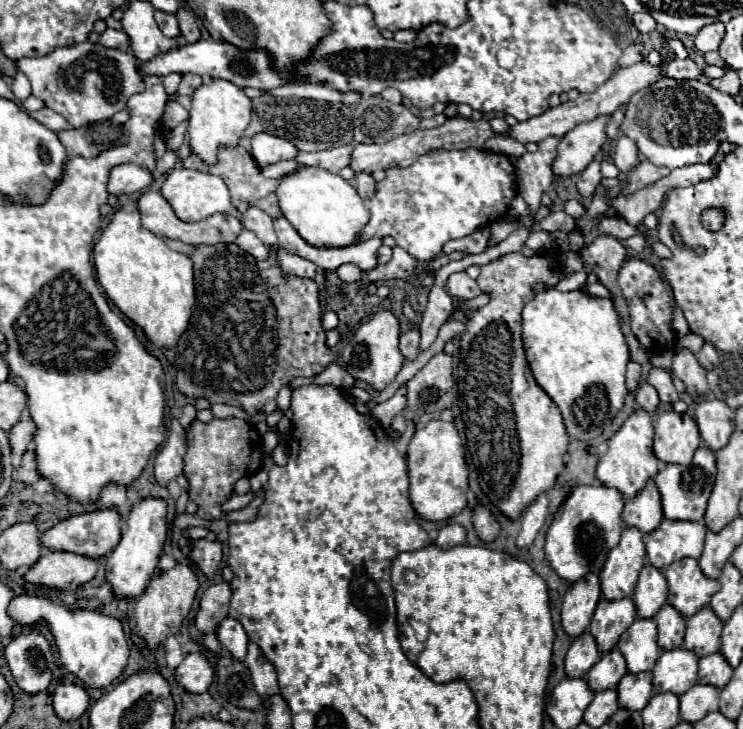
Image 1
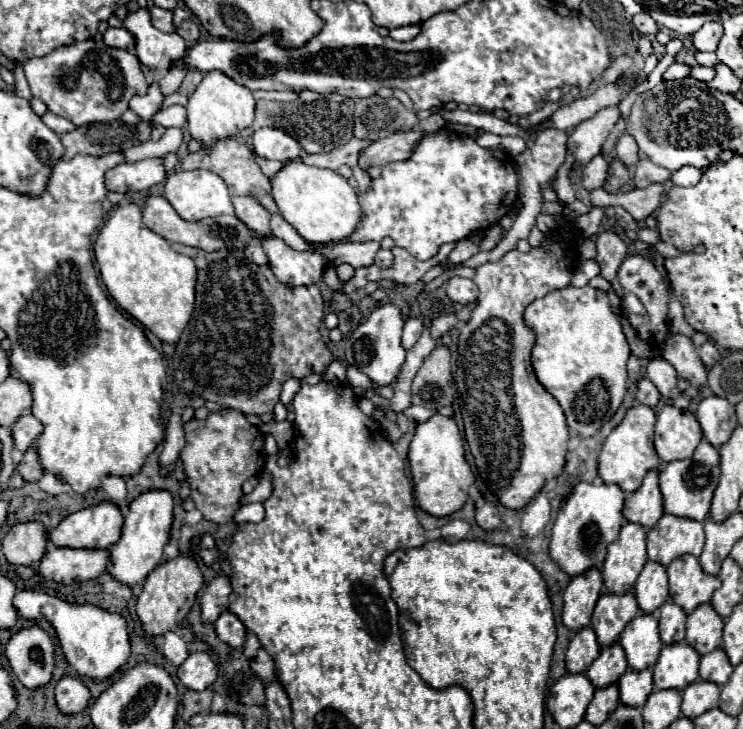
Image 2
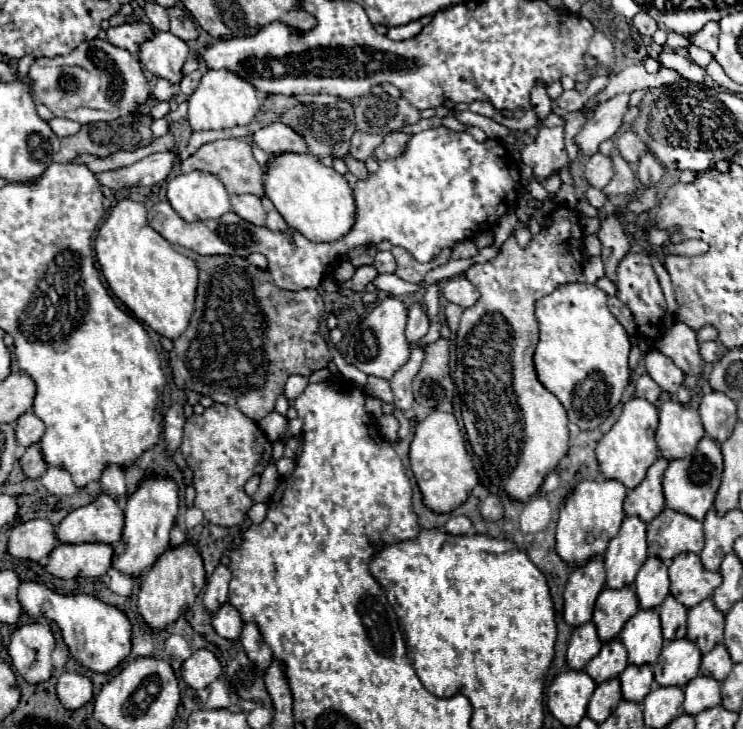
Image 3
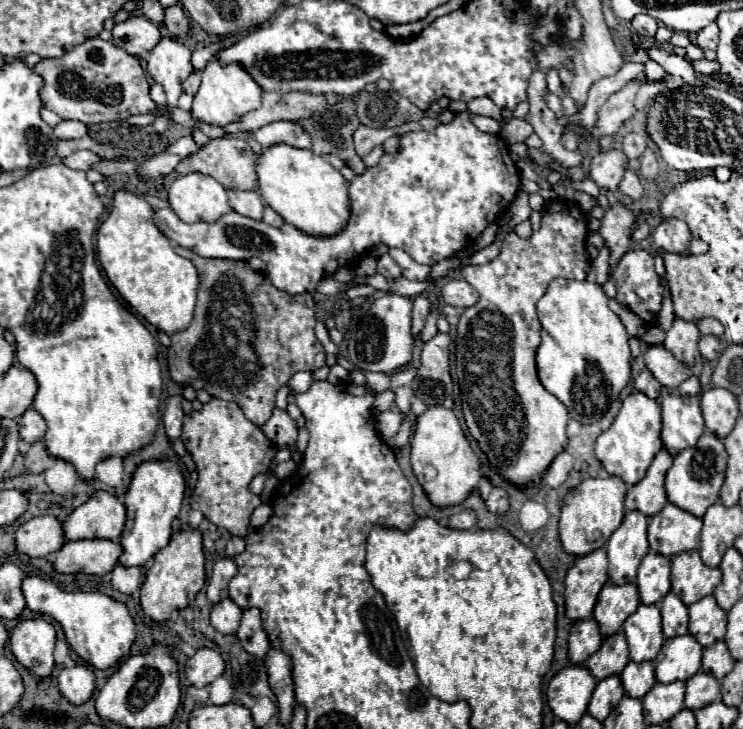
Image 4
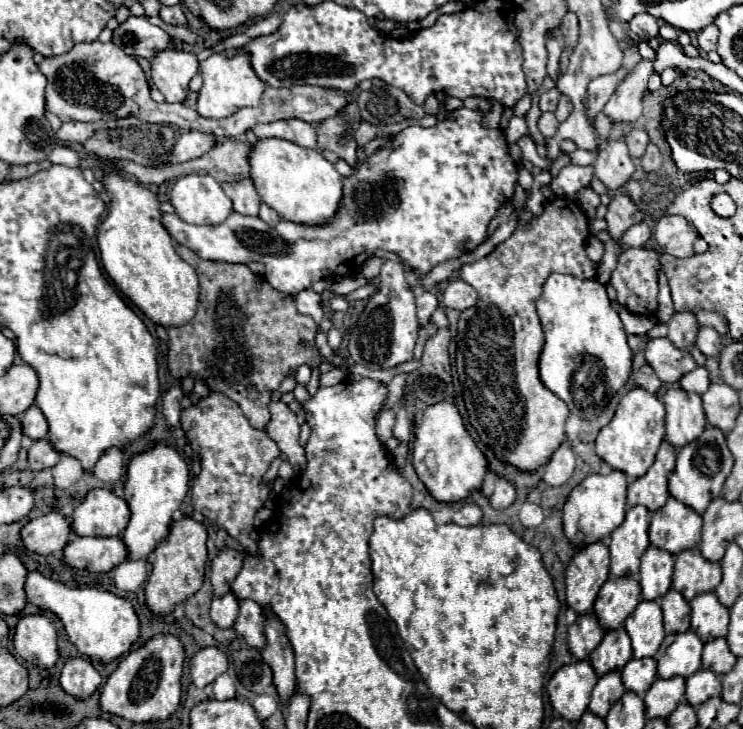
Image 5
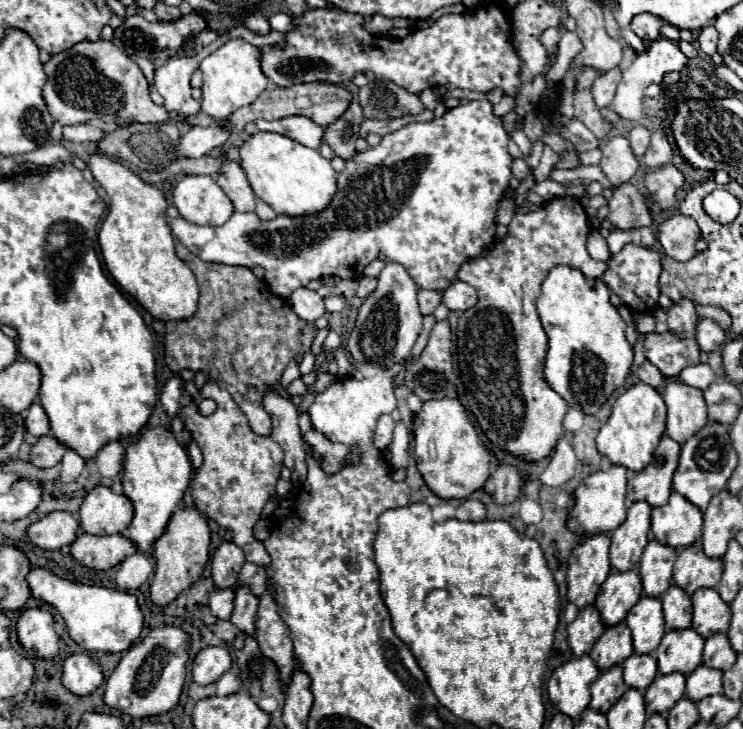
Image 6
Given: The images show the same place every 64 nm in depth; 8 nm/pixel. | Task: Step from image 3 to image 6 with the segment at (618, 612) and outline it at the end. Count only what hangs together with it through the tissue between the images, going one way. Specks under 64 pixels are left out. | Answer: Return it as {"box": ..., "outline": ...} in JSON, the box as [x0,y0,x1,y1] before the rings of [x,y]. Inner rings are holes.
{"box":[596,570,642,626],"outline":[[[612,570],[608,580],[602,584],[598,596],[596,596],[596,610],[602,616],[602,622],[606,626],[620,624],[628,610],[640,600],[642,596],[642,582],[636,570],[618,572]]]}

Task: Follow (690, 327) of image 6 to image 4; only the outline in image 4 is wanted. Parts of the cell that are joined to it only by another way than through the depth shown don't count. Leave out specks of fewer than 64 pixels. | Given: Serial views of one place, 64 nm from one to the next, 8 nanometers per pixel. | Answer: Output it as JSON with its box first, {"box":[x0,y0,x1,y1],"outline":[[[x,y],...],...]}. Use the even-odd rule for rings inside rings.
{"box":[664,318,700,368],"outline":[[[676,318],[672,328],[666,332],[664,348],[668,352],[672,352],[682,364],[692,368],[694,360],[700,356],[698,354],[698,340],[700,340],[698,326],[692,322]]]}

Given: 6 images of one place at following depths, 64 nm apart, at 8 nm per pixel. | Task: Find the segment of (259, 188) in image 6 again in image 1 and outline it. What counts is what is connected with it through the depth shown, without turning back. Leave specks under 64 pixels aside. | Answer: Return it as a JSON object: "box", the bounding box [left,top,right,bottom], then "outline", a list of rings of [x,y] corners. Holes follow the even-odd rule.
{"box":[276,168,370,248],"outline":[[[300,168],[296,174],[280,180],[276,194],[284,218],[308,244],[322,248],[344,248],[362,242],[360,234],[370,220],[370,212],[364,206],[364,198],[360,198],[356,188],[342,176],[322,168]]]}

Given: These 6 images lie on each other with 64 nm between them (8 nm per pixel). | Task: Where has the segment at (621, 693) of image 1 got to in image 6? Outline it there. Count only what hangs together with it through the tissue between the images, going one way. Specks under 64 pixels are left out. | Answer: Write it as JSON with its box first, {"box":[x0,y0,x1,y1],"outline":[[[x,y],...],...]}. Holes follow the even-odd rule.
{"box":[622,654,658,690],"outline":[[[632,654],[622,668],[626,686],[636,690],[646,690],[658,674],[658,664],[652,654]]]}

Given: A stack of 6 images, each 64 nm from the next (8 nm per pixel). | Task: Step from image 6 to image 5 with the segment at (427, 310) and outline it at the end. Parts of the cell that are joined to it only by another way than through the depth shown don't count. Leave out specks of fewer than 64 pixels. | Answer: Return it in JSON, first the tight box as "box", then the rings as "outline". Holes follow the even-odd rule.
{"box":[416,290,438,326],"outline":[[[422,290],[416,294],[416,318],[418,318],[420,326],[424,326],[430,320],[436,306],[438,306],[438,298],[432,292]]]}

